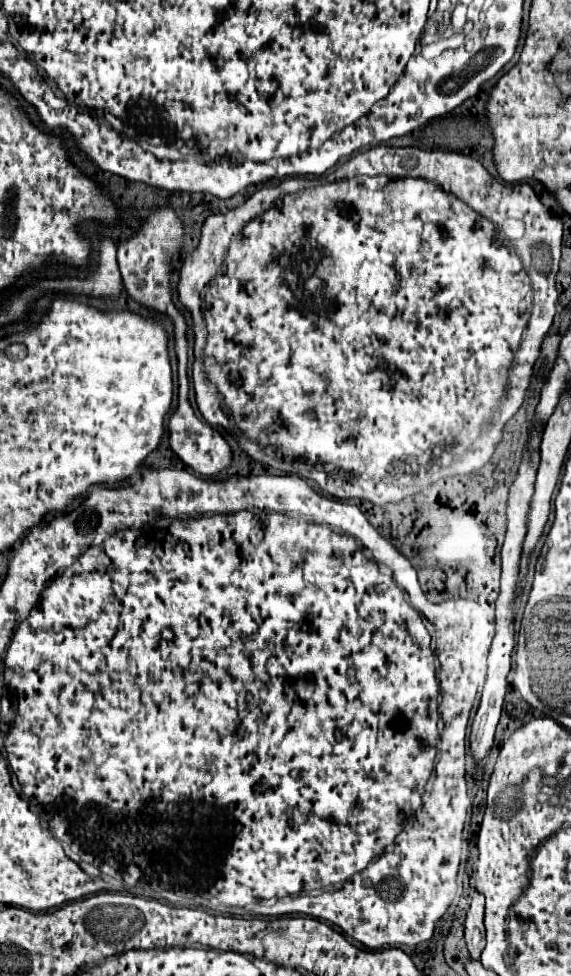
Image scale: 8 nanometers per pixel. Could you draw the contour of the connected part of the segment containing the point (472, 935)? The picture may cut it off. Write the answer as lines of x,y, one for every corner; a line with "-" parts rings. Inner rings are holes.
477,893
469,911
467,911
467,917
465,917
465,941
467,941
469,955
473,959
479,959
481,949
485,945
483,911
485,911
485,897
481,893

